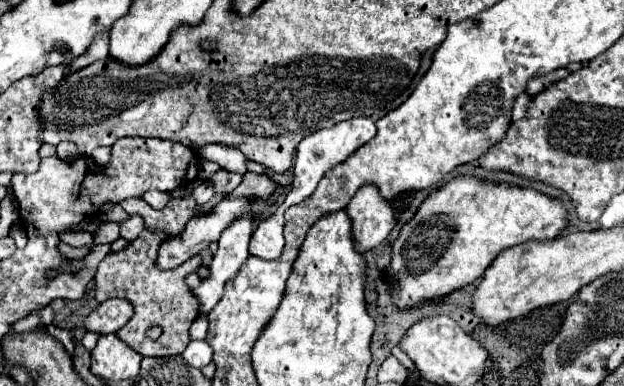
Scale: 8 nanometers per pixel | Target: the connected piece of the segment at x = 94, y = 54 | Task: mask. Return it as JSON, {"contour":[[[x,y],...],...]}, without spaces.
{"contour":[[[101,31],[101,33],[97,33],[97,37],[89,45],[89,49],[81,57],[71,61],[71,65],[67,69],[67,75],[75,73],[77,69],[83,69],[83,67],[87,67],[95,61],[103,61],[107,57],[109,57],[109,31]]]}

